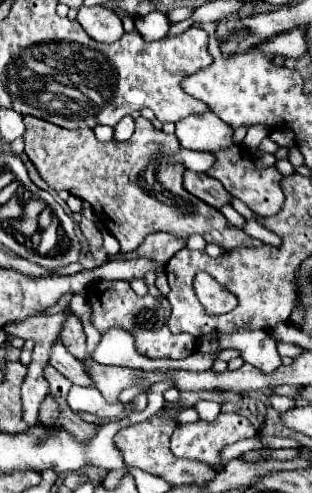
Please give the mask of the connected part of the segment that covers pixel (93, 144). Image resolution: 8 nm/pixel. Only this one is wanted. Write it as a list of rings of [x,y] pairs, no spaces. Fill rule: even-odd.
[[[25,116],[25,126],[25,152],[41,178],[55,192],[67,190],[69,194],[89,202],[97,220],[117,238],[121,252],[133,252],[145,236],[153,232],[169,232],[179,238],[199,234],[207,242],[225,250],[263,244],[261,240],[231,226],[219,210],[205,206],[205,202],[193,198],[193,194],[183,188],[185,168],[169,166],[165,162],[169,152],[181,148],[177,138],[155,130],[145,118],[139,118],[133,136],[125,142],[99,142],[89,128],[67,130],[33,116]],[[151,162],[155,162],[155,174],[145,172]]]

